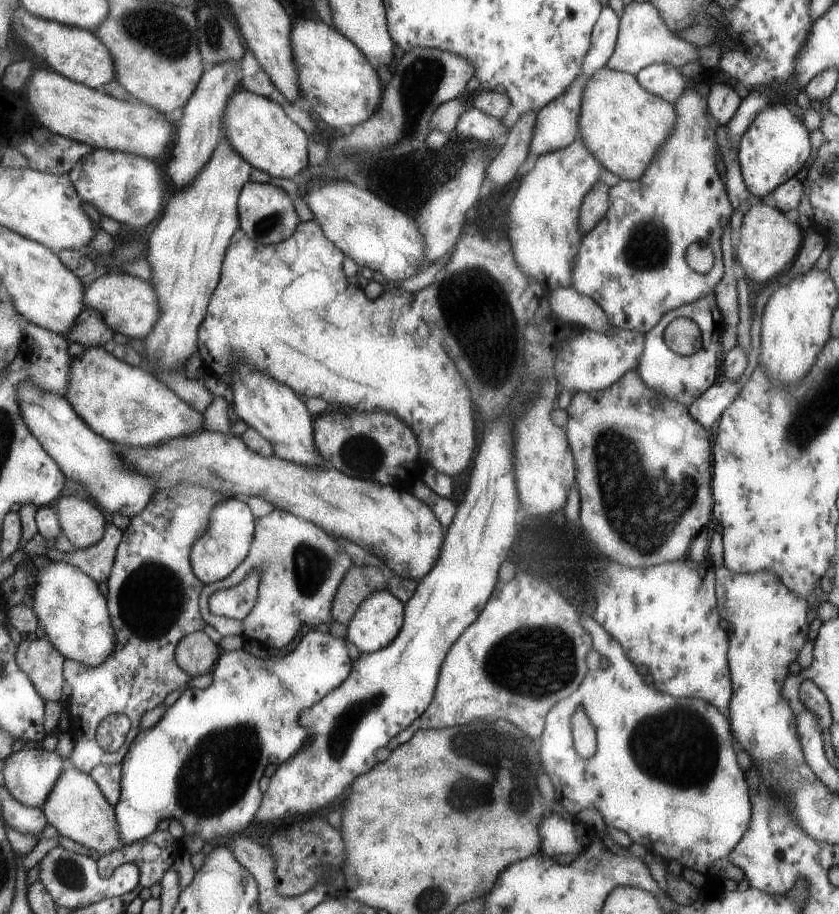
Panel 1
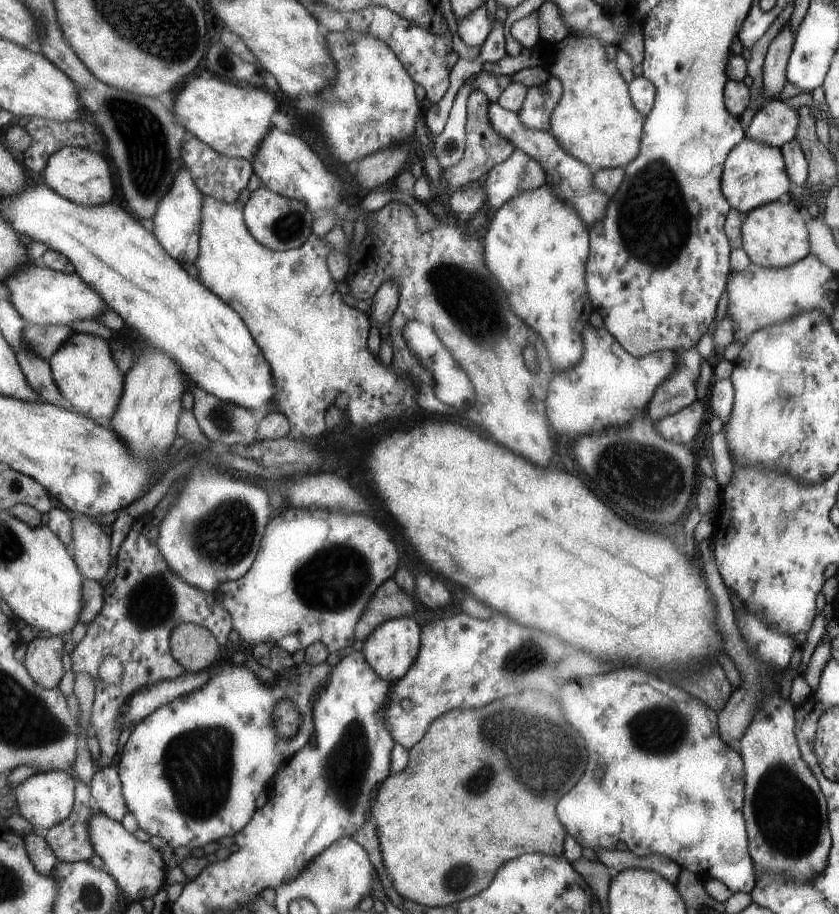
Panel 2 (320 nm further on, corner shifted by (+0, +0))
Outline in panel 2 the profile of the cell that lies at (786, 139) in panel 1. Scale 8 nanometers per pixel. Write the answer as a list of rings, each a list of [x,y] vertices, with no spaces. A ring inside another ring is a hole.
[[[743,138],[724,161],[723,176],[720,178],[720,190],[727,198],[731,210],[747,214],[758,206],[771,201],[785,199],[788,195],[789,182],[787,167],[780,147]]]

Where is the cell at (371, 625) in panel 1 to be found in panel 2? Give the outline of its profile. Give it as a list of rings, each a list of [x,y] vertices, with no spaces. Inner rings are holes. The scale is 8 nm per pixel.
[[[401,617],[389,619],[373,629],[362,642],[361,653],[367,659],[373,672],[393,683],[408,672],[419,650],[419,626],[413,620],[405,620],[405,617]]]

